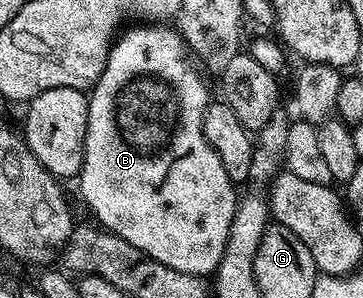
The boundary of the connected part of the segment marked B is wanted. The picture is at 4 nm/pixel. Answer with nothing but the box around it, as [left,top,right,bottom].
[79,25,239,276]

